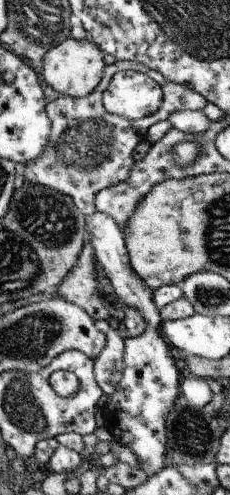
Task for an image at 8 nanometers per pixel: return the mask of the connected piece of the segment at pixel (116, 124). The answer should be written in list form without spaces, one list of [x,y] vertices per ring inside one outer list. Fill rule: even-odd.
[[[117,60],[113,65],[106,65],[102,82],[90,95],[83,98],[63,95],[47,103],[46,113],[53,125],[50,143],[47,143],[46,151],[43,151],[39,159],[23,164],[25,170],[21,172],[21,179],[31,185],[41,185],[70,196],[83,215],[92,216],[97,211],[96,198],[100,190],[106,190],[129,179],[129,173],[136,163],[133,159],[133,151],[139,145],[139,141],[145,141],[151,125],[168,120],[171,113],[175,111],[203,111],[207,104],[203,95],[199,95],[187,85],[171,83],[163,75],[141,63]],[[127,70],[145,73],[161,87],[163,99],[161,99],[161,107],[154,115],[144,119],[129,120],[111,114],[103,107],[102,96],[108,89],[111,79],[118,72]]]

